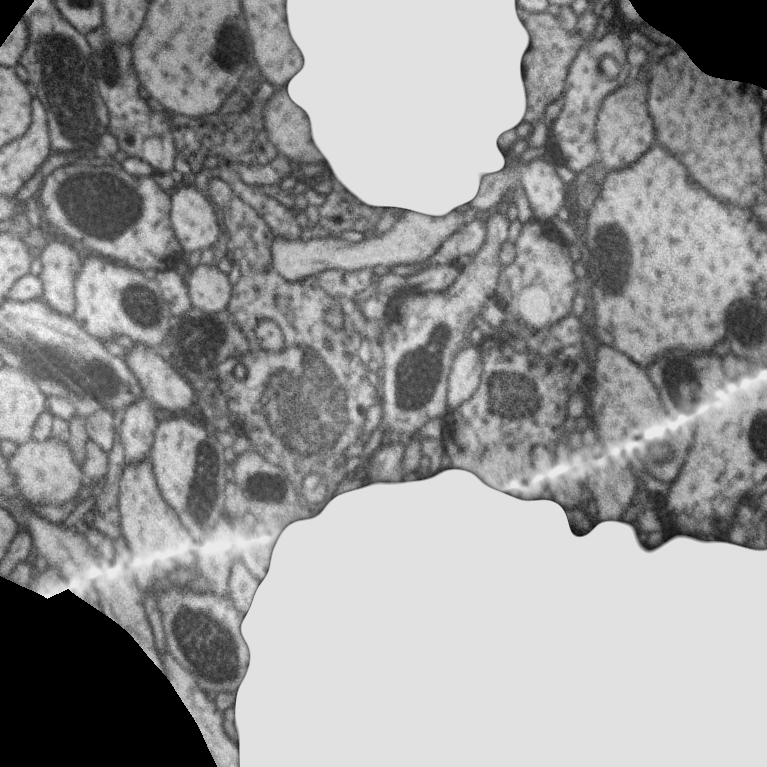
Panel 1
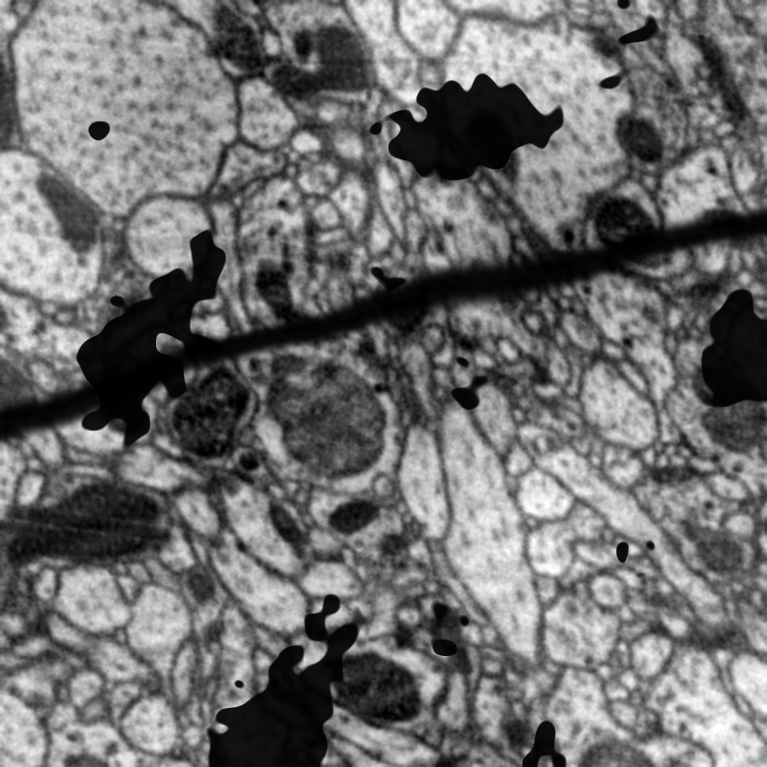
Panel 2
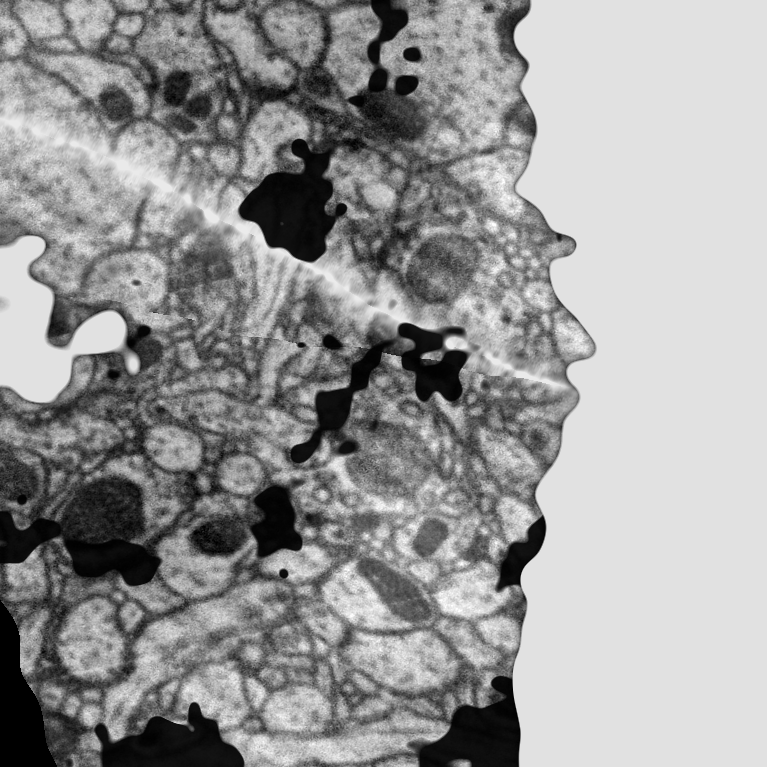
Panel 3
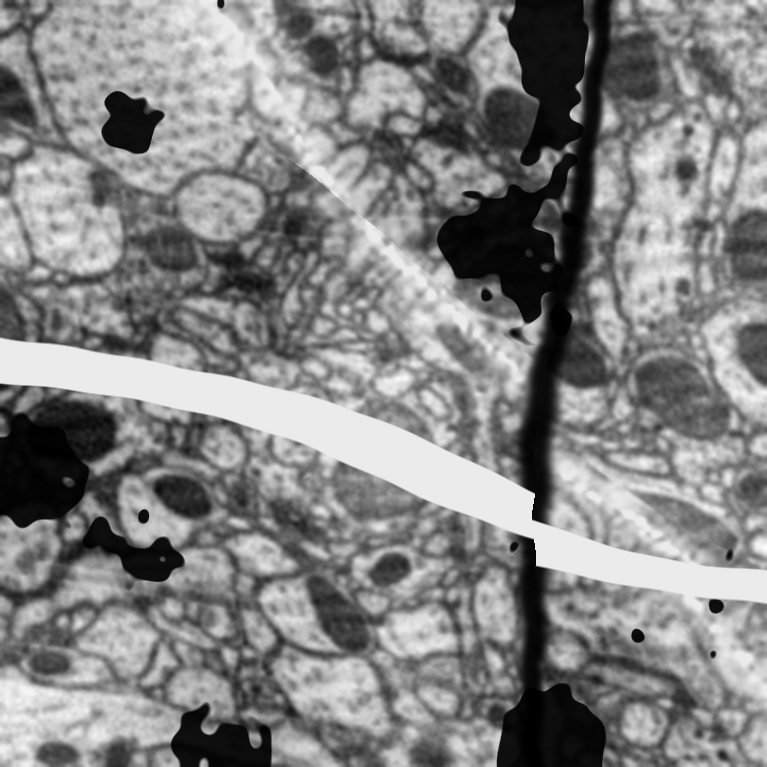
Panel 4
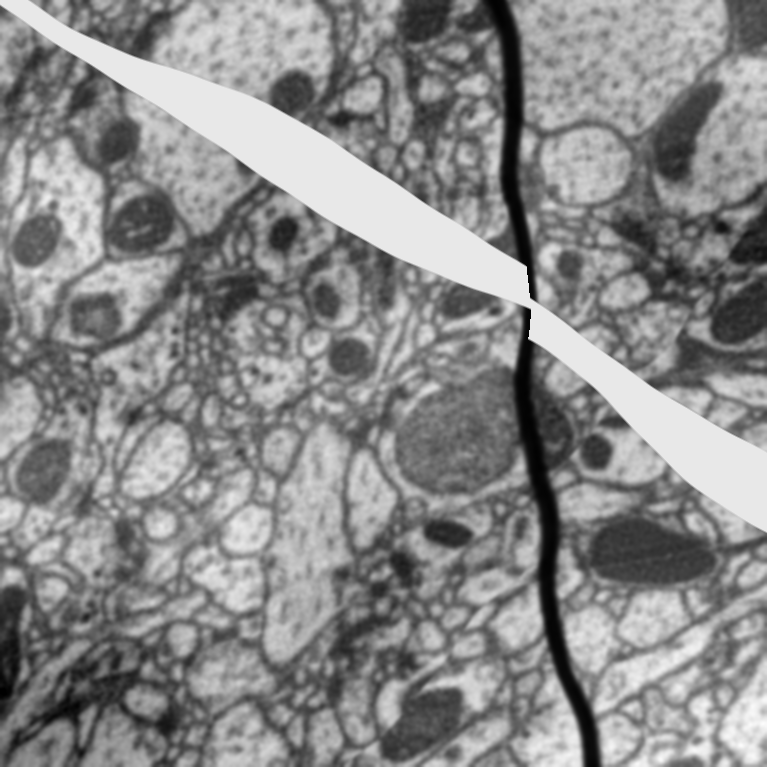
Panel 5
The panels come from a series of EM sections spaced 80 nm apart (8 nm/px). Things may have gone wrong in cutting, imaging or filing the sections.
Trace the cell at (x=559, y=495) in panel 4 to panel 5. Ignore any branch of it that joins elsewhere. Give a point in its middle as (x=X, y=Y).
(x=248, y=531)

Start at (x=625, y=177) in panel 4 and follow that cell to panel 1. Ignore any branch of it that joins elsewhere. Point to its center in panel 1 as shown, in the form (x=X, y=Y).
(x=685, y=382)

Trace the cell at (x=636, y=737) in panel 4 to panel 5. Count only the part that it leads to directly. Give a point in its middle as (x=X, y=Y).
(x=150, y=704)

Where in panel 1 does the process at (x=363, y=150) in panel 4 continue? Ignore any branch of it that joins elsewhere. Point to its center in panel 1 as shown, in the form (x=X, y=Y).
(x=418, y=233)

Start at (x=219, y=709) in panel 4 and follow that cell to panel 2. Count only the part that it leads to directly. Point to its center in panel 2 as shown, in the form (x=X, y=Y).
(x=162, y=622)

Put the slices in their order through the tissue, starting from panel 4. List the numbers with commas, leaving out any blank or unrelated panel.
4, 3, 1, 2, 5

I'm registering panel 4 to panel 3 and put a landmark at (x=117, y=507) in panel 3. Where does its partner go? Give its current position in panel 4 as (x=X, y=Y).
(x=89, y=429)

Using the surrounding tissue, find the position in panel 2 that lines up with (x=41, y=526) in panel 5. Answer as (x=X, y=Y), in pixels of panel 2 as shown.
(x=739, y=465)

